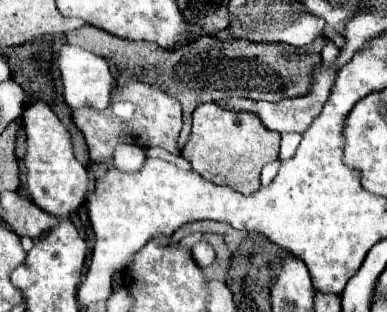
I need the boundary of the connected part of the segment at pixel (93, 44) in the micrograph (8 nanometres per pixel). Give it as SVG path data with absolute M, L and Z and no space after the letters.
M91 25L69 31L65 39L97 55L111 57L121 73L117 79L119 85L129 79L137 79L149 85L157 85L171 97L179 99L183 105L183 129L179 135L179 149L183 149L189 141L191 113L203 101L247 97L277 103L283 99L301 97L311 91L315 67L321 63L321 49L327 43L327 39L323 37L317 37L313 43L309 43L309 47L291 47L281 43L249 43L245 39L227 41L217 37L199 37L175 51L169 51L159 47L157 43L113 37Z

